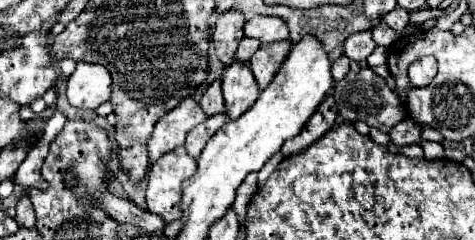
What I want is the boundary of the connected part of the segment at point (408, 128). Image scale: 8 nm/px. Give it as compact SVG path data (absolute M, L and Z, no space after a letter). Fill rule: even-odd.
M403 120L403 122L399 122L391 132L389 132L389 136L391 136L391 142L393 144L397 144L397 146L407 146L407 144L423 144L423 140L421 140L421 126L419 124L415 124L413 120Z

